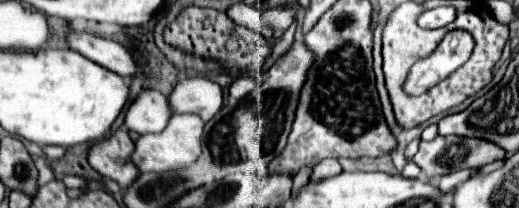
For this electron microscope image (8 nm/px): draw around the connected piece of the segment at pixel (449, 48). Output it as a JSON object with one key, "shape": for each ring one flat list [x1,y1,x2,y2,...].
{"shape":[[467,30,447,32,437,50,415,62,407,80,405,92,409,96,419,96,427,92,431,86,439,84,447,76,451,76,459,66,463,66,473,52,473,36]]}

